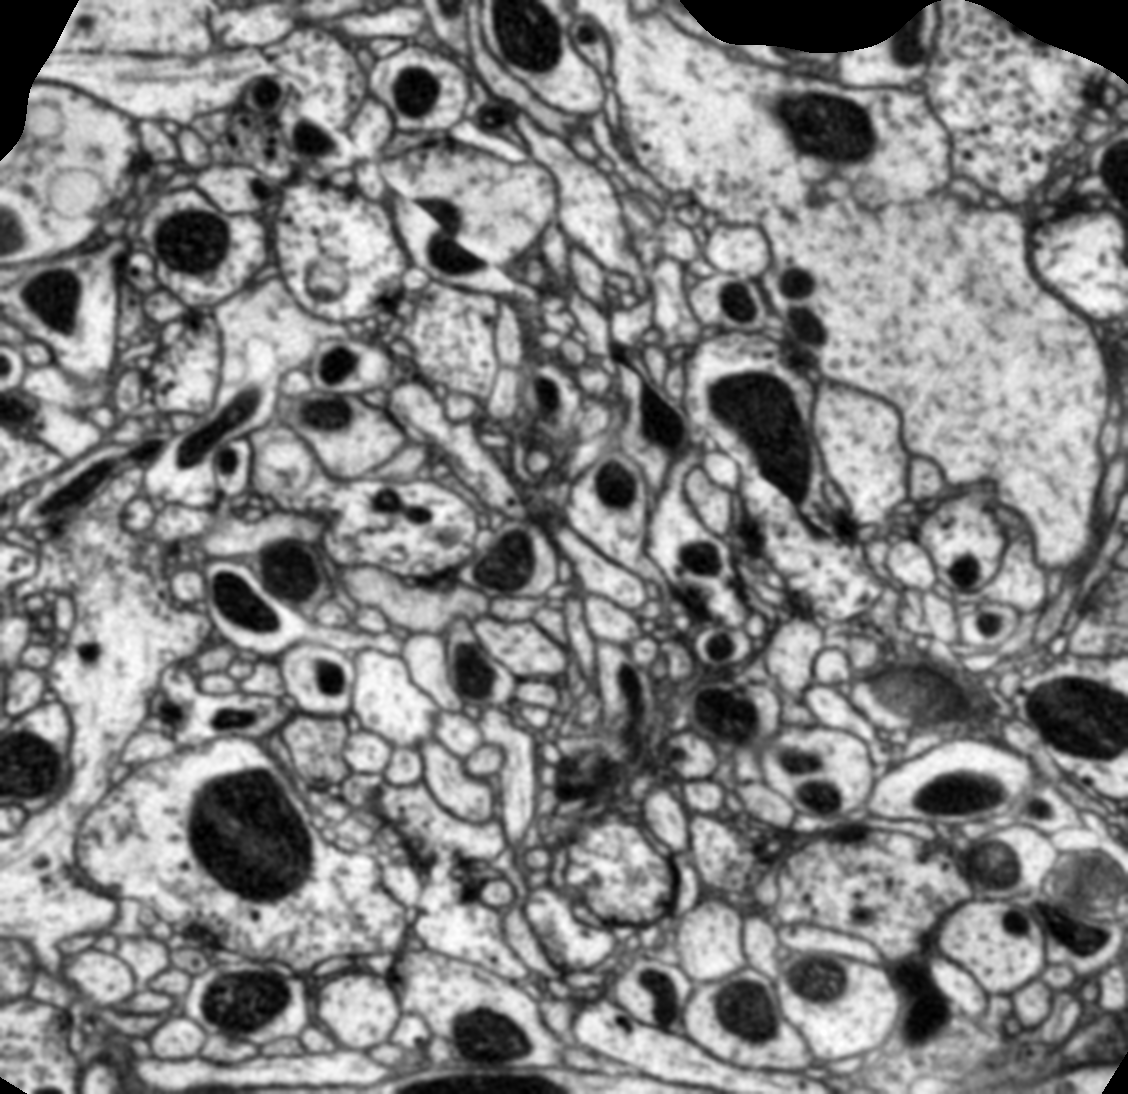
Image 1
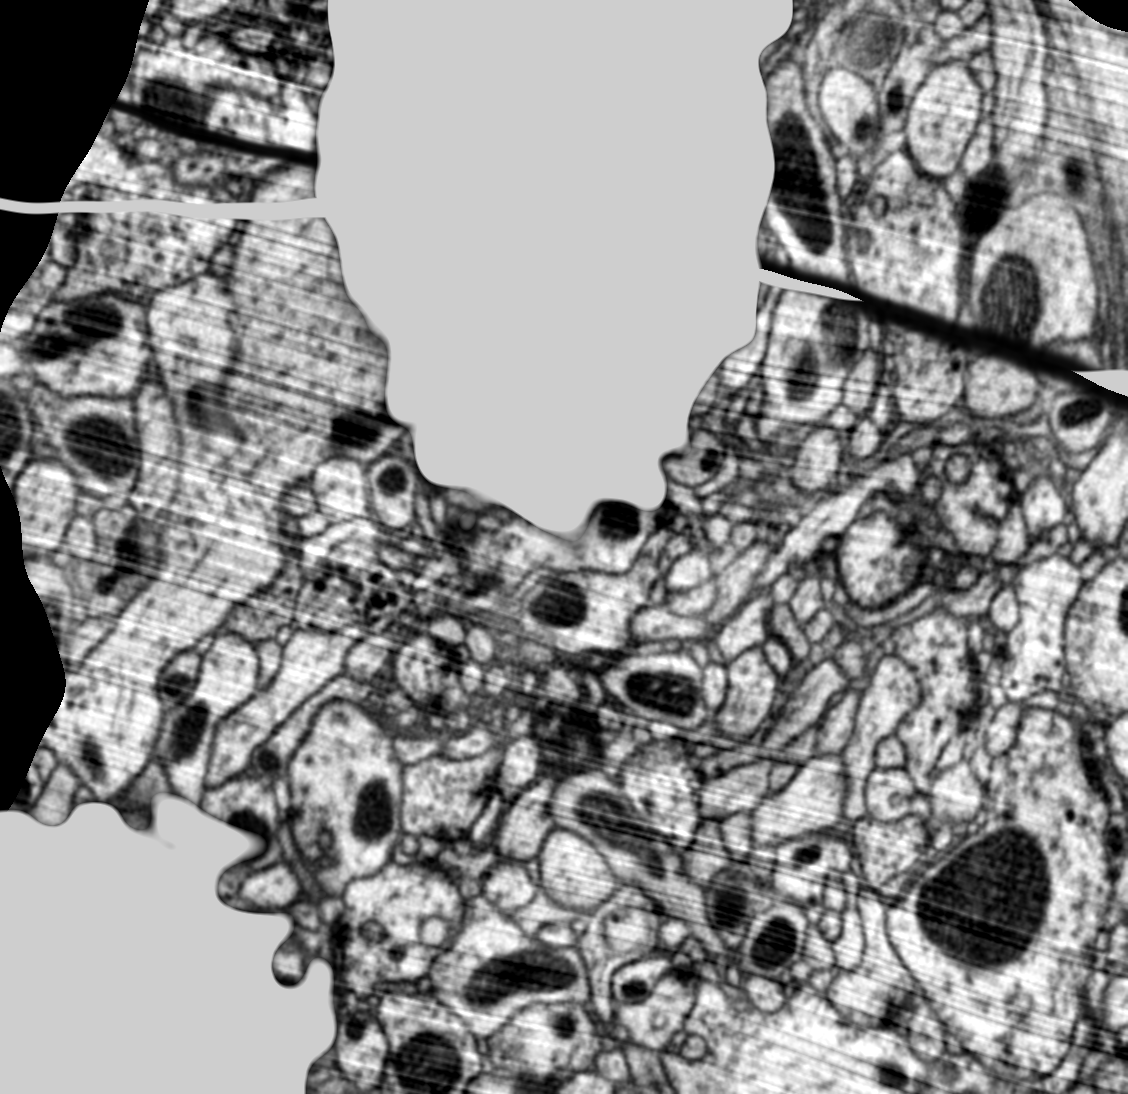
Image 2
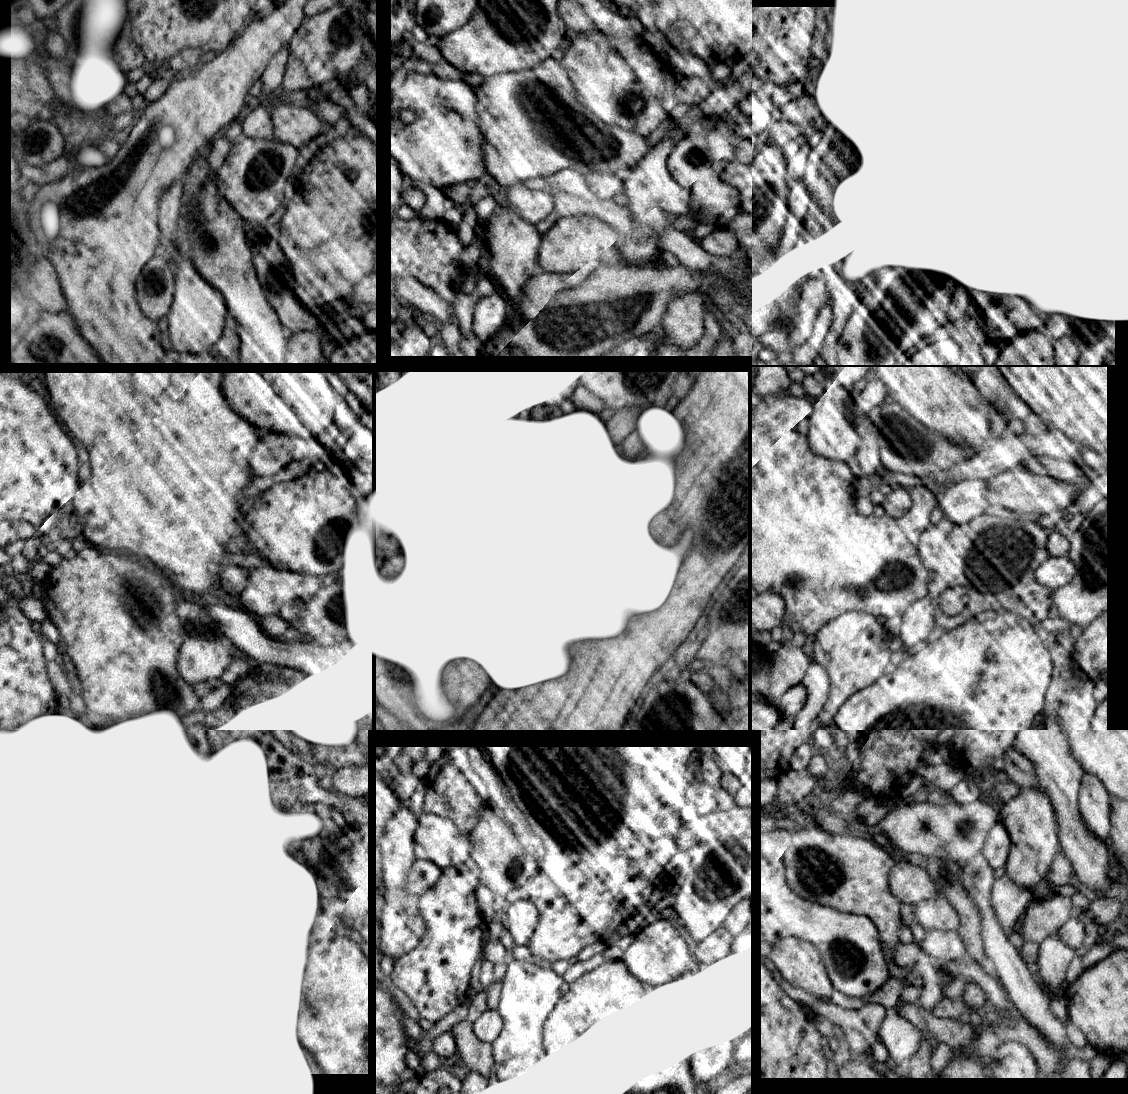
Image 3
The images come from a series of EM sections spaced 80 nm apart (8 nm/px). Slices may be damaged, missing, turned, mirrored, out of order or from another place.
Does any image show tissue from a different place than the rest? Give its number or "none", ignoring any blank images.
none

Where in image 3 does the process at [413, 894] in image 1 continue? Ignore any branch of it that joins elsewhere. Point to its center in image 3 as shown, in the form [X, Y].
[520, 917]

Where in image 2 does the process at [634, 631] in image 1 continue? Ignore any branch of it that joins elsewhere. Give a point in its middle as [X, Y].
[695, 600]

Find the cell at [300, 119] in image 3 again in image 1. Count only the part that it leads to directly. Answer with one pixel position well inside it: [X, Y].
[371, 130]

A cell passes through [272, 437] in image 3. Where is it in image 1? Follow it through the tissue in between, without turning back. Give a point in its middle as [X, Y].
[926, 481]

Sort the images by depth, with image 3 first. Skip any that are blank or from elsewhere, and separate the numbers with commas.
3, 2, 1

